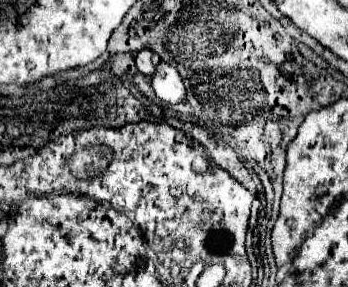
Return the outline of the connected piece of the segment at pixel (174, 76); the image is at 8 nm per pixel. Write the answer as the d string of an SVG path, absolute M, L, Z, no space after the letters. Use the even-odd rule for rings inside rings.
M160 61L154 75L152 75L152 89L156 97L160 97L168 105L176 105L186 99L184 83L176 71L176 67L168 65L166 61Z

